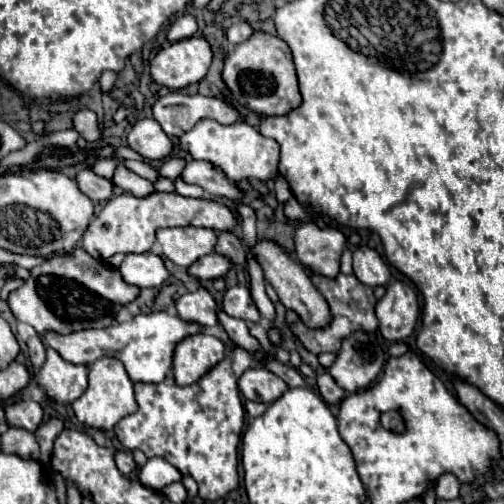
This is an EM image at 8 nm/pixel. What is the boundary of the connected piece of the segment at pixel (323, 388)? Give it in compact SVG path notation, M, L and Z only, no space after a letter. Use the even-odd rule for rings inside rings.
M328 371L318 373L318 389L326 403L338 403L344 397L344 389L334 381L334 377Z

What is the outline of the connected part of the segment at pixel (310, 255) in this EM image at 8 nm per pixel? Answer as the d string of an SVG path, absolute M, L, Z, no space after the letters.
M308 221L308 223L302 223L296 233L294 233L294 243L296 243L296 255L300 259L302 265L310 267L312 271L320 271L320 275L338 275L340 271L340 255L346 247L346 235L336 229L336 227L324 227L320 229L316 223Z

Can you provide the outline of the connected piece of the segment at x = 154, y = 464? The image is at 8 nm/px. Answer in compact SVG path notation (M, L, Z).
M161 457L149 459L138 471L140 483L156 491L161 491L164 485L181 481L182 476L175 467Z

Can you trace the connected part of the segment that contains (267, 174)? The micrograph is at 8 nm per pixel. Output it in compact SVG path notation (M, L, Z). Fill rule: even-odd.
M202 119L180 137L180 147L186 149L194 159L210 161L212 165L220 167L232 181L242 179L266 181L278 177L278 151L280 151L278 143L274 139L260 135L260 131L248 125L246 121L222 125L212 119Z

